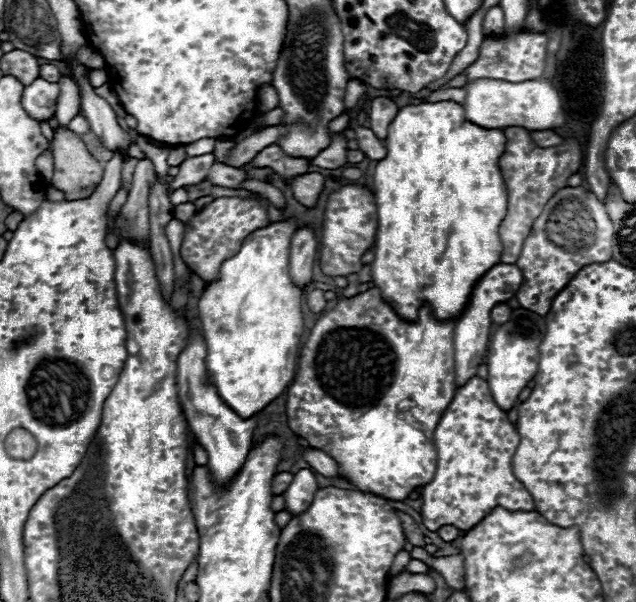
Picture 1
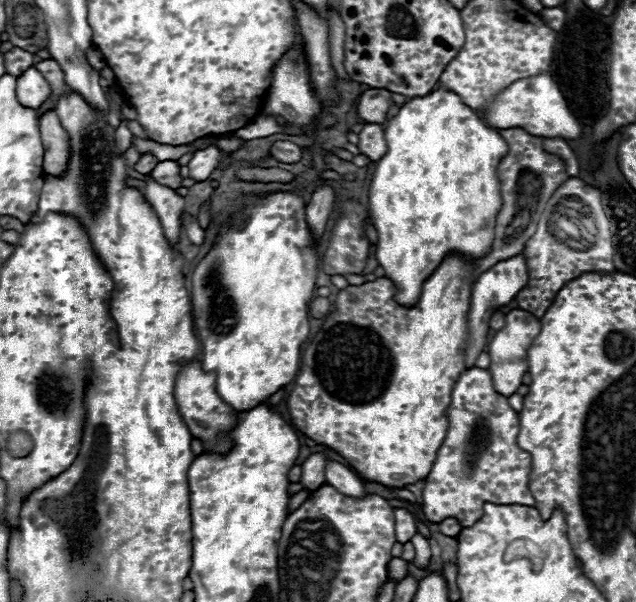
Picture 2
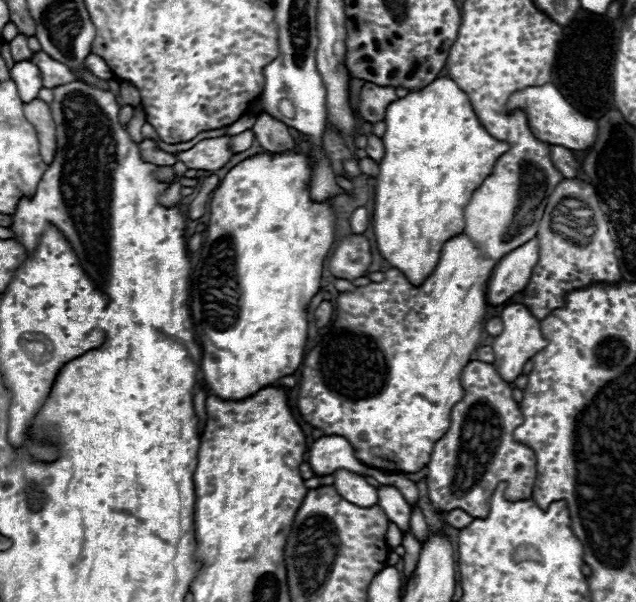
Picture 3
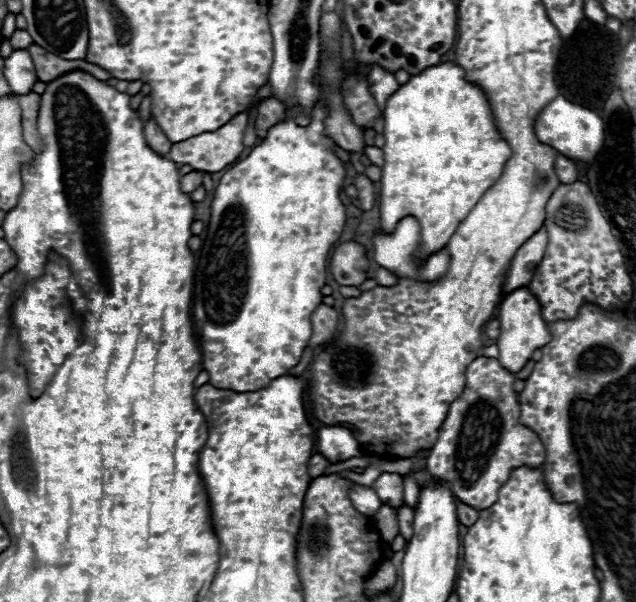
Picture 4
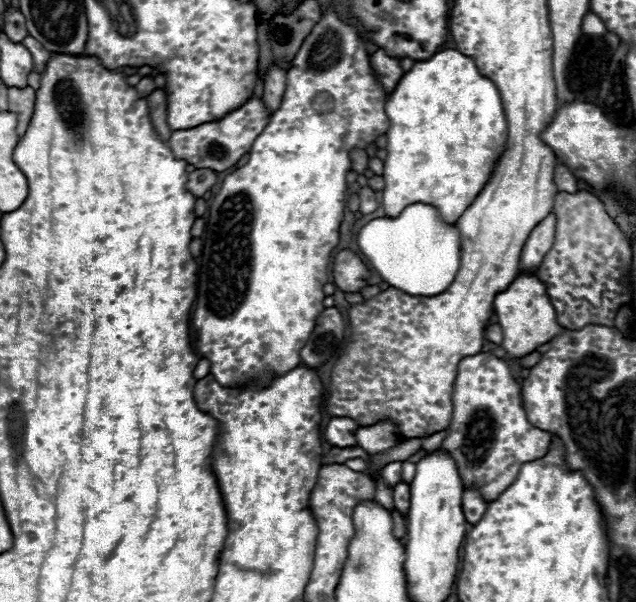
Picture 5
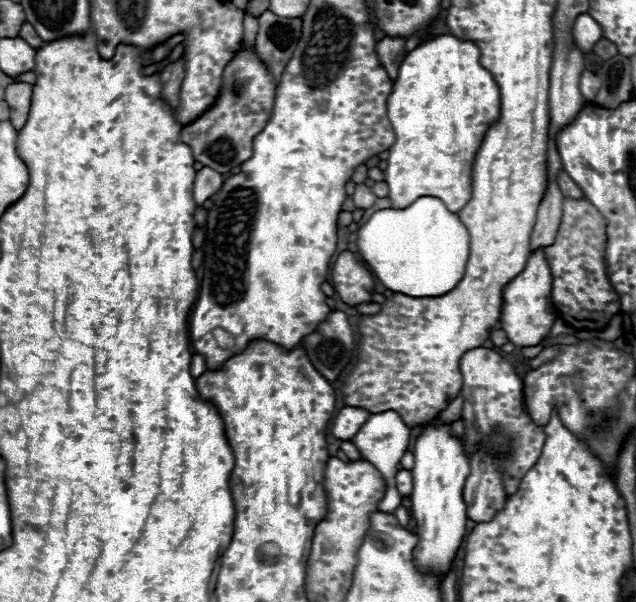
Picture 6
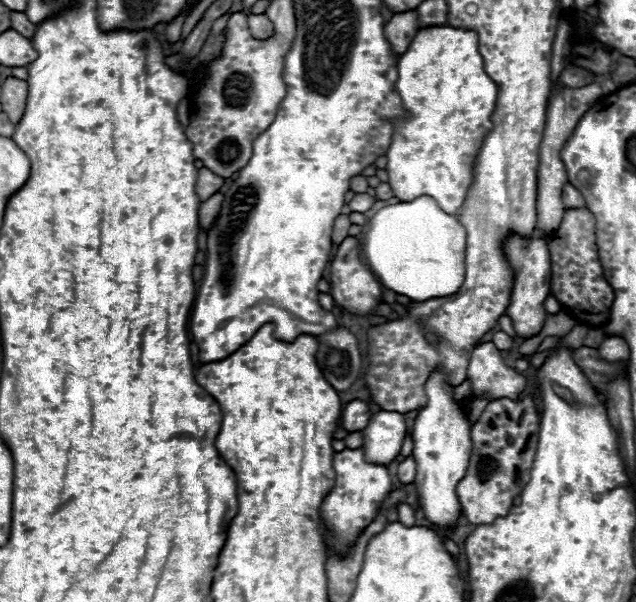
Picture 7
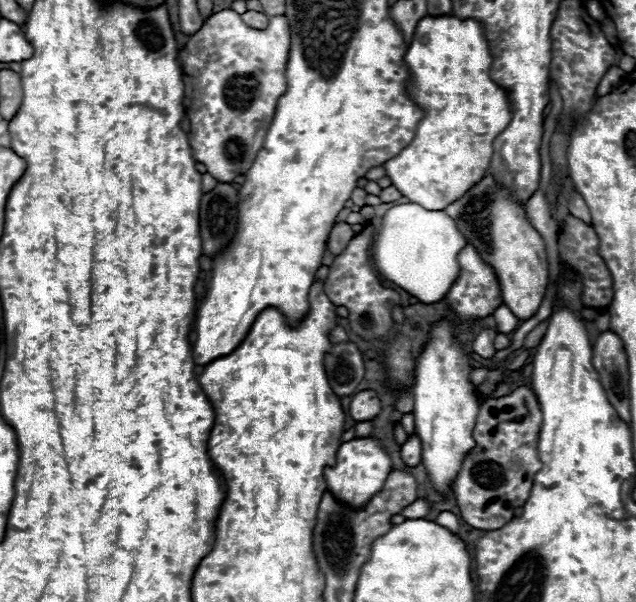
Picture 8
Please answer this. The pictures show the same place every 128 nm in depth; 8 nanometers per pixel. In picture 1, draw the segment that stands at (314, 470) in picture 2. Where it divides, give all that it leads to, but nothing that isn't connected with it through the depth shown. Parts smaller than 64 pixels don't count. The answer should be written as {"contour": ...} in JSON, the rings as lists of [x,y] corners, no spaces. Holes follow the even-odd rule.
{"contour":[[[304,468],[304,470],[296,472],[294,480],[290,482],[290,486],[284,492],[286,510],[290,510],[292,516],[300,516],[312,504],[312,498],[314,498],[316,490],[318,490],[318,484],[316,484],[314,472],[310,468]]]}

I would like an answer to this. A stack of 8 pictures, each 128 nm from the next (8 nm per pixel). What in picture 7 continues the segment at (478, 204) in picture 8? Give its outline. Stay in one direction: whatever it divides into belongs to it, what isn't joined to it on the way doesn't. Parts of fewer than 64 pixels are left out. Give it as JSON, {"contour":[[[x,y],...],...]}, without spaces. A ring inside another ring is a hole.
{"contour":[[[512,236],[504,244],[504,252],[510,260],[510,264],[516,270],[516,282],[512,288],[510,304],[506,310],[506,316],[512,320],[512,326],[520,338],[532,338],[536,336],[544,322],[546,322],[546,310],[544,310],[544,300],[550,294],[550,254],[548,254],[548,244],[544,238],[532,238],[532,240],[522,240],[520,236]]]}

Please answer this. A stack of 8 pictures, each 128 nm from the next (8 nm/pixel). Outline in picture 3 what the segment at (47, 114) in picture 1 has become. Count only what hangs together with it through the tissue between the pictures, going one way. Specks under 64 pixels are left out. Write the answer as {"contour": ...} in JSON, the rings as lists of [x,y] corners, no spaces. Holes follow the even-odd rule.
{"contour":[[[18,62],[10,70],[10,76],[18,86],[18,94],[20,94],[22,102],[32,102],[38,98],[38,92],[42,88],[42,78],[40,78],[40,70],[36,64]]]}

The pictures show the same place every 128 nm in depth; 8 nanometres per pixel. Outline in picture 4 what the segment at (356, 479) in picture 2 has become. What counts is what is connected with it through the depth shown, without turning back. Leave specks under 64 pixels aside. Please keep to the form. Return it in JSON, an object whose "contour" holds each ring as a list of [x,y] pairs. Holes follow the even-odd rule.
{"contour":[[[354,484],[350,488],[350,500],[352,504],[356,506],[356,510],[360,510],[360,514],[368,514],[370,518],[378,512],[378,508],[382,506],[378,494],[374,492],[374,488],[370,486],[360,486],[360,484]]]}

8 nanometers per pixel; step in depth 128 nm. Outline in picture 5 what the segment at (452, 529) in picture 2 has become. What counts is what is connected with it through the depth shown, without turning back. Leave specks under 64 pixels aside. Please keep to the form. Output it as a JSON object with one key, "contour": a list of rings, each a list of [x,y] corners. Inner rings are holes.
{"contour":[[[464,490],[464,496],[462,496],[462,512],[464,512],[466,522],[476,524],[484,516],[484,510],[486,508],[488,508],[488,502],[482,500],[482,496],[478,494],[478,490]]]}

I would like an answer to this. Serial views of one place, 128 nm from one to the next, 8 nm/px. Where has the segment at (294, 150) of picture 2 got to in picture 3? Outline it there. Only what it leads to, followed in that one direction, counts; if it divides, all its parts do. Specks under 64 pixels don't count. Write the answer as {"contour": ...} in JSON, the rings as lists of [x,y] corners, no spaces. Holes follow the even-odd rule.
{"contour":[[[260,114],[256,118],[252,132],[256,134],[260,146],[268,152],[284,152],[284,150],[294,148],[294,138],[290,136],[288,126],[284,126],[284,122],[276,120],[268,114]]]}

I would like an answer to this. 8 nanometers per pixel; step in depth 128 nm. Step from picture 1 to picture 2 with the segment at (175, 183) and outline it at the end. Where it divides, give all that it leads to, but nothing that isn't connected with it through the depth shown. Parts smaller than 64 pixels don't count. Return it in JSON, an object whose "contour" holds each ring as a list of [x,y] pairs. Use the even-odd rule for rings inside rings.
{"contour":[[[210,146],[206,150],[200,150],[194,154],[194,158],[188,162],[188,170],[190,170],[190,178],[194,182],[202,182],[208,180],[208,176],[212,174],[212,170],[218,166],[218,158],[220,158],[220,150],[216,146]]]}

